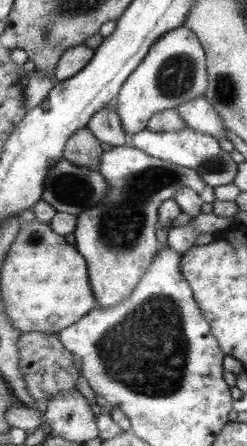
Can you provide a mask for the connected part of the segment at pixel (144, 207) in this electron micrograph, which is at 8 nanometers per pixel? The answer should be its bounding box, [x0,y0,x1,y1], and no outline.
[72,145,214,309]

